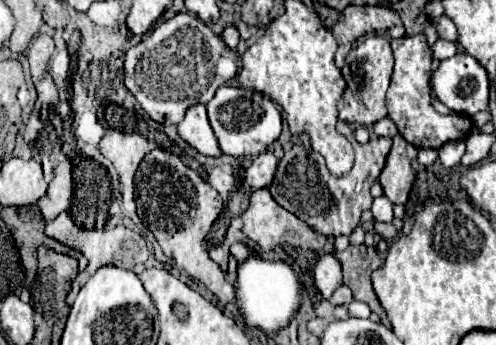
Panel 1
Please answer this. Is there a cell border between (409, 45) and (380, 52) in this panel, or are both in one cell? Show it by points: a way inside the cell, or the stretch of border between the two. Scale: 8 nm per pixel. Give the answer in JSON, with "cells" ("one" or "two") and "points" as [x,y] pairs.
{"cells":"two","points":[[388,117],[388,110],[386,107],[386,95],[390,86],[391,76],[394,70],[394,56],[390,45],[390,39]]}

